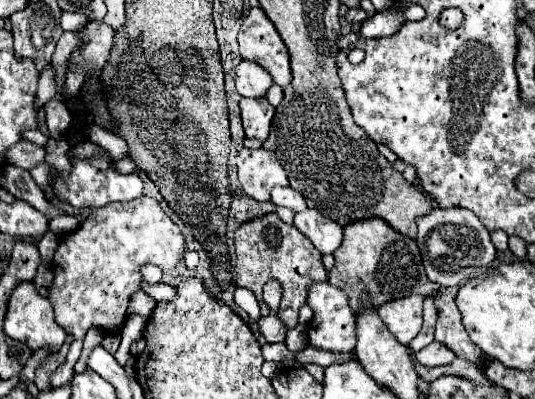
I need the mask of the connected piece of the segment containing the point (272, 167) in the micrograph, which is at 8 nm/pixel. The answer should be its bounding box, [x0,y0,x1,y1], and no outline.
[237,149,289,201]

